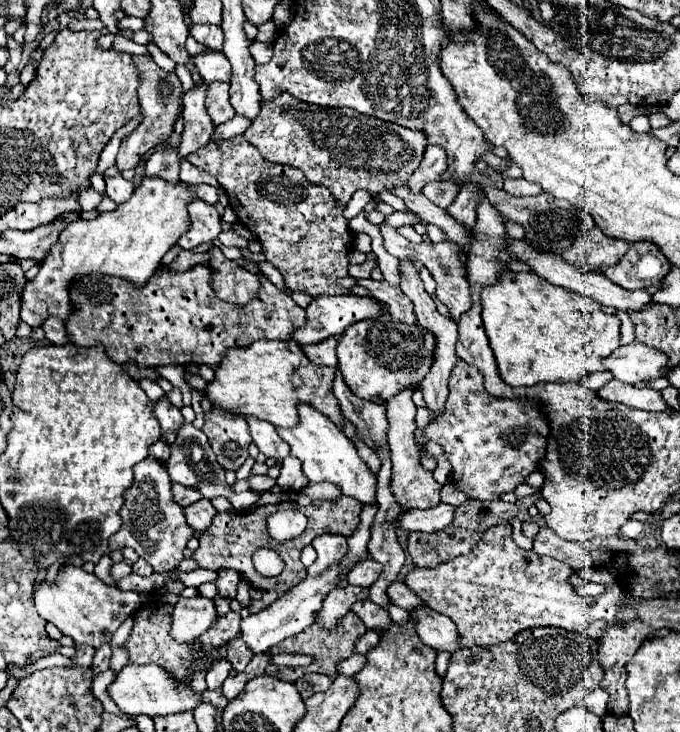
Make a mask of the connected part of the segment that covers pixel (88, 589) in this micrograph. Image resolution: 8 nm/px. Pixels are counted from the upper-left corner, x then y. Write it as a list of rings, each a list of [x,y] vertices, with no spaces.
[[[62,565],[52,583],[42,581],[36,585],[34,605],[40,617],[54,623],[64,635],[72,637],[76,643],[98,649],[100,645],[108,643],[120,623],[140,607],[140,595],[134,591],[108,587],[96,575],[86,573],[82,567]]]

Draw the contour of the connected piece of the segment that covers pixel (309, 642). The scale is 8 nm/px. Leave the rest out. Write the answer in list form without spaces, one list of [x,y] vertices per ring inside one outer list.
[[[348,611],[348,613],[338,621],[338,627],[334,627],[334,629],[324,629],[324,627],[318,627],[318,625],[314,623],[312,627],[304,629],[302,633],[298,633],[298,635],[294,635],[294,637],[288,637],[288,639],[284,639],[280,645],[276,645],[276,647],[270,649],[270,653],[308,653],[308,655],[314,657],[314,663],[308,665],[308,667],[296,667],[296,669],[270,665],[270,667],[266,667],[266,673],[272,675],[272,677],[278,677],[278,679],[282,679],[282,681],[288,681],[288,683],[294,683],[296,679],[300,679],[300,677],[306,675],[306,673],[324,673],[324,675],[328,675],[328,677],[334,677],[334,675],[338,673],[338,667],[336,667],[338,661],[342,661],[342,659],[346,659],[346,657],[350,657],[350,655],[354,653],[354,643],[356,643],[364,633],[366,633],[366,625],[364,625],[364,623],[360,621],[360,617],[358,617],[356,613],[352,613],[352,611]]]

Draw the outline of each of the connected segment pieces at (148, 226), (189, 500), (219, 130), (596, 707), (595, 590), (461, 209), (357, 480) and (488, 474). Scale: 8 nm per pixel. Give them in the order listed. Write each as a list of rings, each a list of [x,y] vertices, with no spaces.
[[[150,175],[142,179],[128,203],[118,205],[110,213],[100,213],[90,221],[72,221],[44,257],[40,273],[24,285],[20,295],[20,319],[30,327],[40,327],[50,315],[60,319],[70,315],[68,287],[78,275],[108,273],[126,277],[134,285],[144,285],[150,275],[158,271],[164,253],[190,229],[188,203],[192,199],[198,199],[198,195],[188,189],[186,183],[168,183],[158,175]]]
[[[174,483],[172,485],[172,497],[174,497],[174,501],[180,507],[188,507],[188,505],[192,505],[192,503],[196,503],[200,499],[200,493],[198,491],[192,491],[190,487],[184,487],[184,485]]]
[[[236,115],[236,117],[230,119],[228,123],[218,125],[212,135],[216,135],[218,139],[220,139],[220,137],[224,137],[224,139],[230,137],[230,139],[232,139],[232,135],[242,135],[250,125],[252,125],[252,121],[248,121],[248,119],[242,117],[242,115]]]
[[[594,689],[592,693],[588,693],[586,695],[586,699],[584,699],[584,703],[592,709],[592,711],[596,711],[596,715],[604,715],[606,713],[606,703],[608,703],[608,693],[604,691],[604,689]]]
[[[584,583],[584,585],[580,585],[578,589],[578,595],[582,595],[582,597],[596,597],[596,595],[600,595],[602,591],[604,591],[604,587],[602,585],[598,585],[598,583]]]
[[[468,183],[460,189],[460,195],[456,197],[456,201],[452,203],[452,207],[448,207],[448,215],[452,219],[456,219],[458,223],[462,223],[466,229],[472,229],[476,223],[476,199],[480,195],[478,185]]]
[[[300,403],[300,425],[292,429],[278,429],[278,435],[290,445],[292,455],[300,459],[302,473],[310,483],[334,483],[342,495],[348,495],[366,505],[376,503],[376,475],[368,469],[368,465],[358,457],[354,443],[324,415],[316,413],[316,409]]]
[[[462,359],[456,361],[450,373],[448,389],[450,395],[446,401],[446,411],[438,421],[432,421],[428,427],[424,427],[422,441],[436,441],[444,449],[448,461],[452,463],[452,481],[458,489],[468,493],[472,499],[496,501],[500,495],[514,491],[532,471],[538,469],[540,459],[546,455],[550,423],[536,399],[498,399],[488,395],[484,389],[484,375],[480,375],[474,365],[468,365]]]

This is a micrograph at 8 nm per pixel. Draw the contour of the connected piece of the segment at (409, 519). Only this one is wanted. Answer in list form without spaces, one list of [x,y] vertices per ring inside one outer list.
[[[440,503],[438,507],[432,507],[432,509],[402,511],[398,527],[406,529],[406,531],[426,531],[426,533],[442,531],[444,527],[448,527],[452,523],[454,511],[456,511],[456,507],[446,505],[446,503]]]

